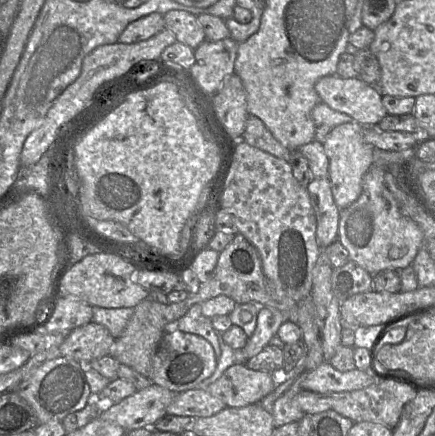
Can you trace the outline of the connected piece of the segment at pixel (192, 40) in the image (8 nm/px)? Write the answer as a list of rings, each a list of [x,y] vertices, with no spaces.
[[[171,10],[163,16],[165,27],[175,34],[178,42],[196,49],[206,39],[196,15],[182,10]]]

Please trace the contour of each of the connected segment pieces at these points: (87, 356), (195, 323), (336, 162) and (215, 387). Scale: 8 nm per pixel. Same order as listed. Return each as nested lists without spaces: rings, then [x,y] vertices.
[[[93,321],[73,329],[59,346],[60,355],[82,364],[110,355],[115,339],[109,330]]]
[[[201,303],[194,304],[183,317],[169,323],[165,327],[165,333],[175,330],[203,337],[212,345],[216,358],[220,357],[221,349],[218,334],[222,333],[218,333],[213,328],[211,318],[207,318],[202,314]]]
[[[352,121],[330,129],[322,143],[329,159],[328,175],[332,195],[341,210],[358,199],[362,192],[363,177],[373,164],[374,146],[363,139],[363,126]]]
[[[234,364],[206,390],[227,407],[244,407],[260,403],[276,384],[277,378],[269,372],[255,371],[245,364]]]

